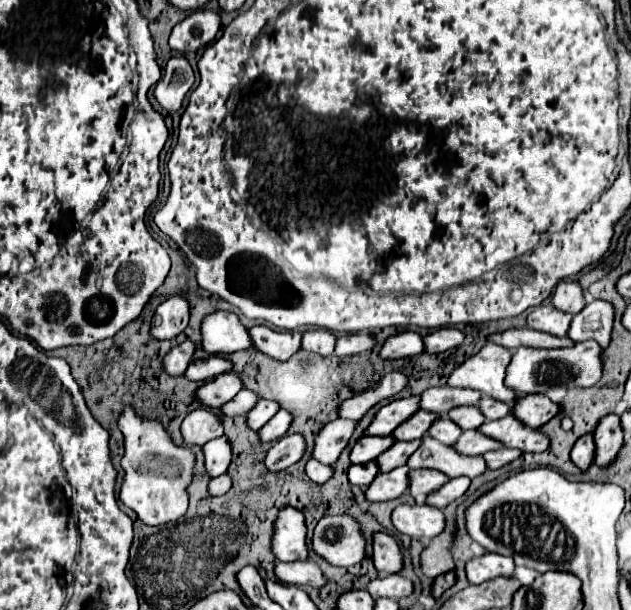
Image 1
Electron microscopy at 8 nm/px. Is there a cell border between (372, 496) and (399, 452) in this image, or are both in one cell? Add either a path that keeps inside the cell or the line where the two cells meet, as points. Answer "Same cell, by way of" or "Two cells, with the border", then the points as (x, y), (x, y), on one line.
Two cells, with the border (380, 473), (391, 472), (391, 470), (394, 470), (395, 468), (407, 465)

